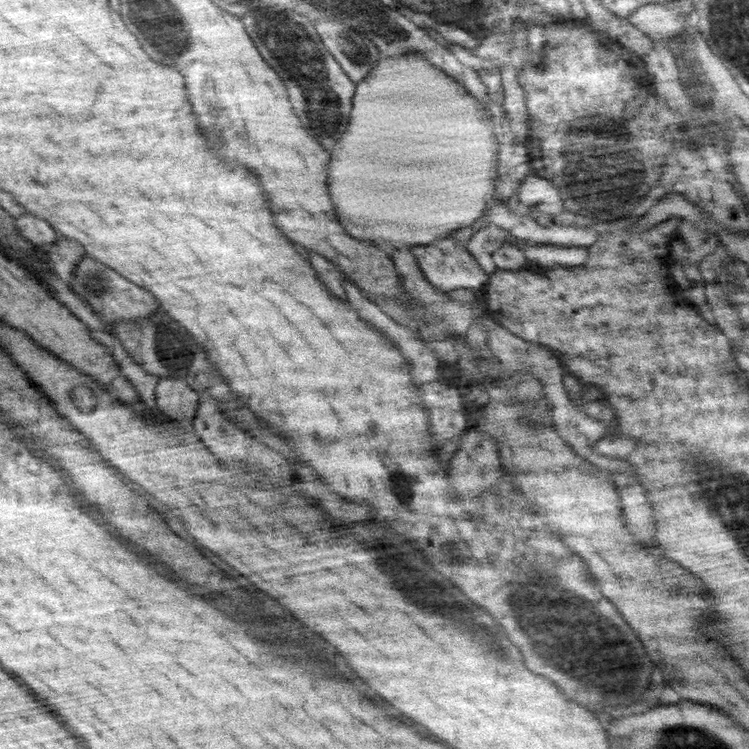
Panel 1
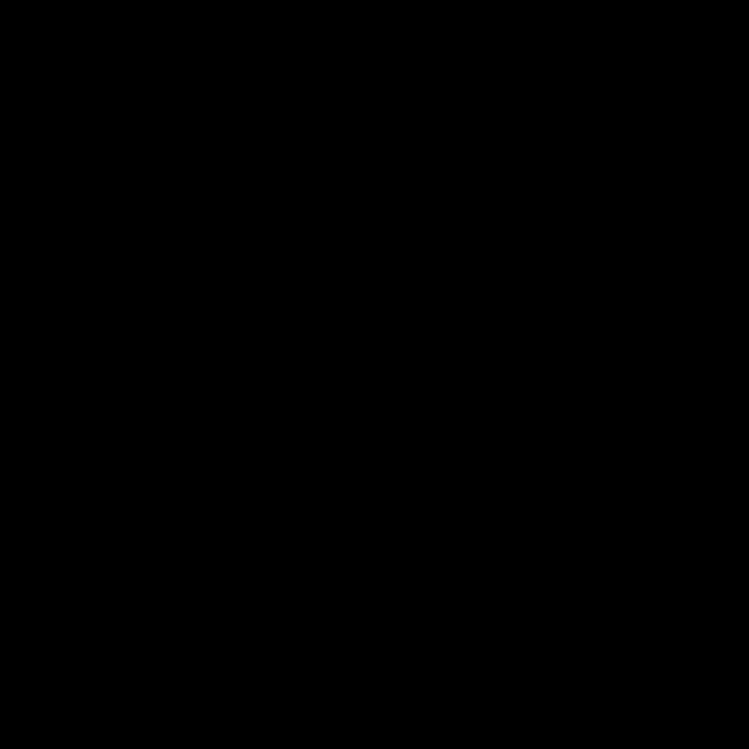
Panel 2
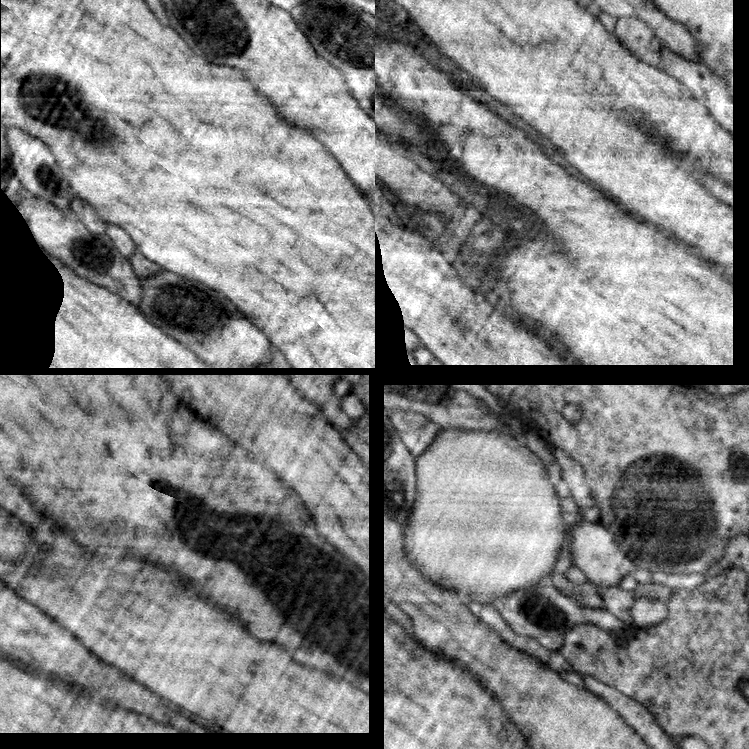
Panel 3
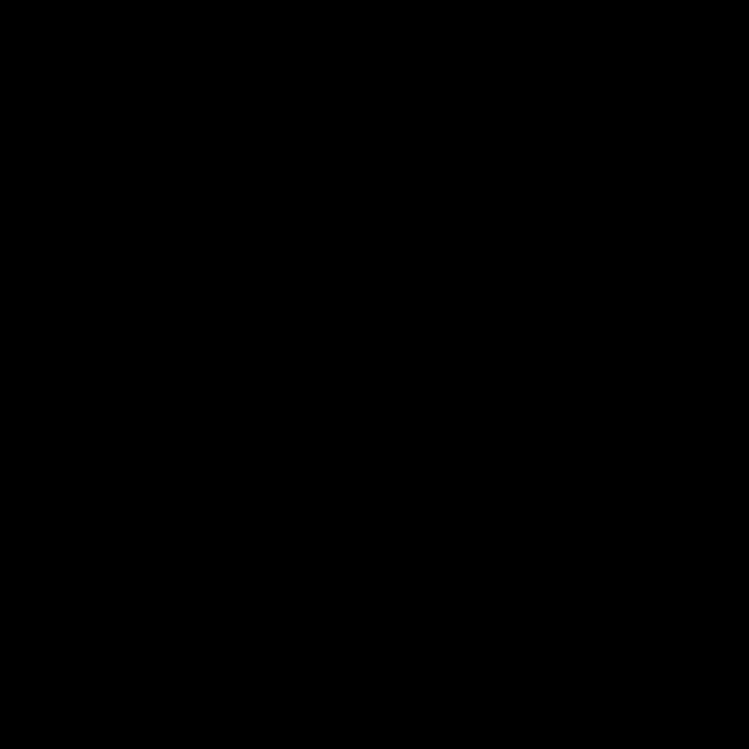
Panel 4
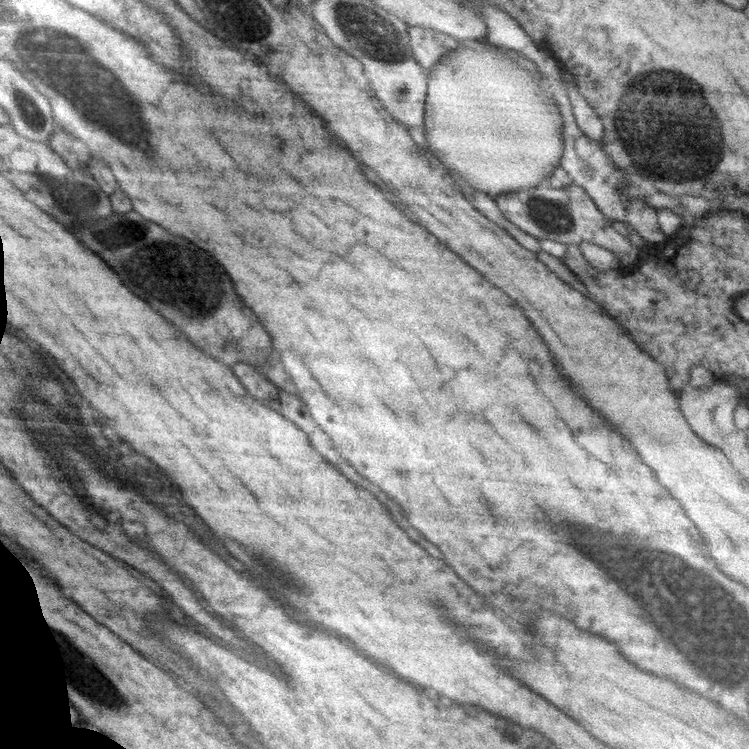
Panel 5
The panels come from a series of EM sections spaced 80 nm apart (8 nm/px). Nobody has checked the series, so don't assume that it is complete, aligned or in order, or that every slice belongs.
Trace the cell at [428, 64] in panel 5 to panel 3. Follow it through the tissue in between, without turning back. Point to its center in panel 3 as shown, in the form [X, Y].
[417, 431]

